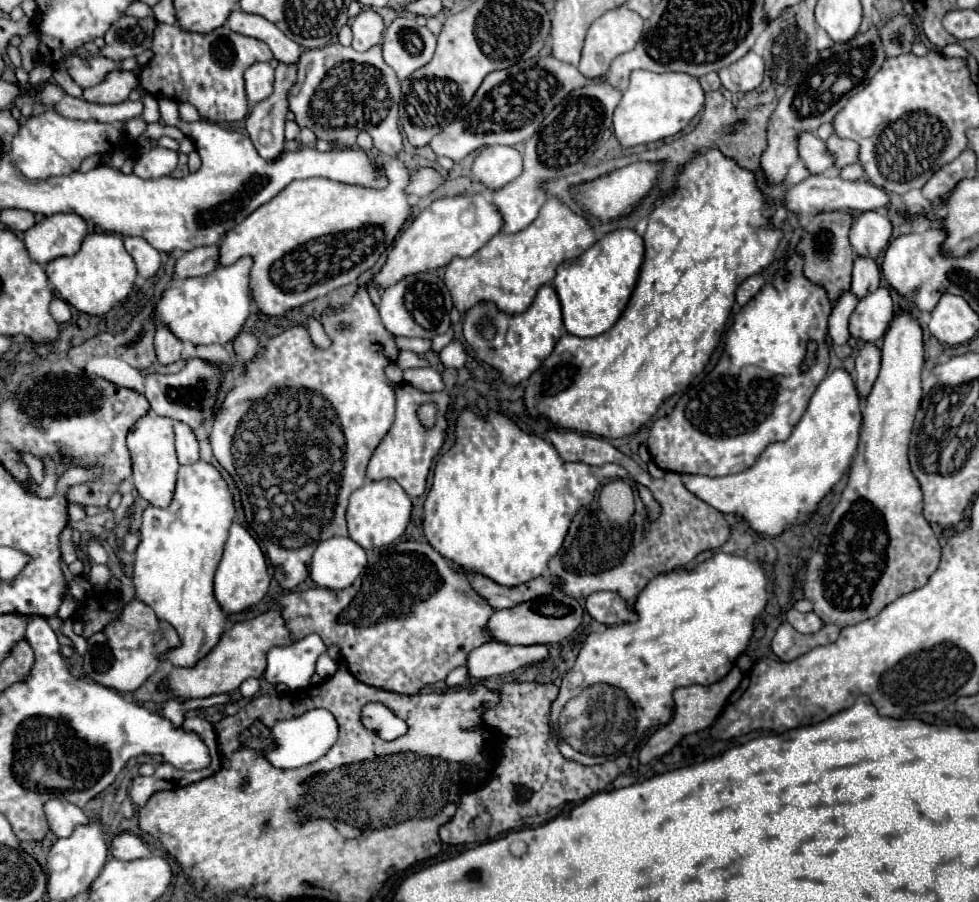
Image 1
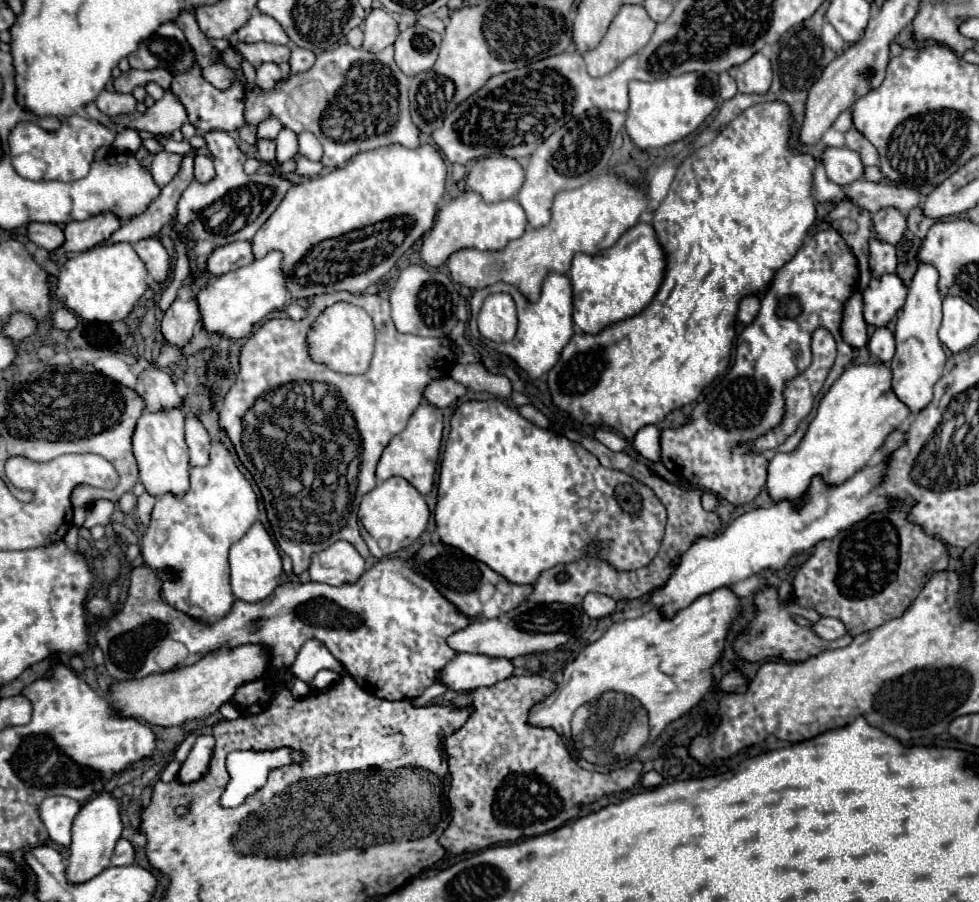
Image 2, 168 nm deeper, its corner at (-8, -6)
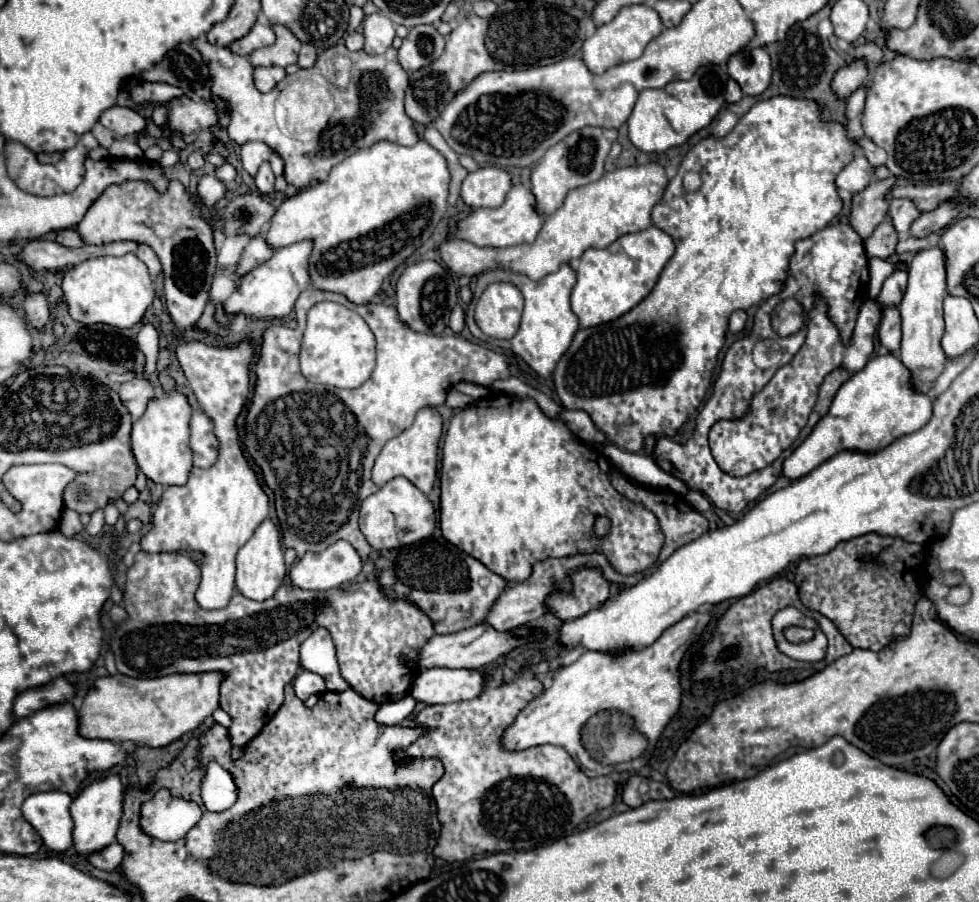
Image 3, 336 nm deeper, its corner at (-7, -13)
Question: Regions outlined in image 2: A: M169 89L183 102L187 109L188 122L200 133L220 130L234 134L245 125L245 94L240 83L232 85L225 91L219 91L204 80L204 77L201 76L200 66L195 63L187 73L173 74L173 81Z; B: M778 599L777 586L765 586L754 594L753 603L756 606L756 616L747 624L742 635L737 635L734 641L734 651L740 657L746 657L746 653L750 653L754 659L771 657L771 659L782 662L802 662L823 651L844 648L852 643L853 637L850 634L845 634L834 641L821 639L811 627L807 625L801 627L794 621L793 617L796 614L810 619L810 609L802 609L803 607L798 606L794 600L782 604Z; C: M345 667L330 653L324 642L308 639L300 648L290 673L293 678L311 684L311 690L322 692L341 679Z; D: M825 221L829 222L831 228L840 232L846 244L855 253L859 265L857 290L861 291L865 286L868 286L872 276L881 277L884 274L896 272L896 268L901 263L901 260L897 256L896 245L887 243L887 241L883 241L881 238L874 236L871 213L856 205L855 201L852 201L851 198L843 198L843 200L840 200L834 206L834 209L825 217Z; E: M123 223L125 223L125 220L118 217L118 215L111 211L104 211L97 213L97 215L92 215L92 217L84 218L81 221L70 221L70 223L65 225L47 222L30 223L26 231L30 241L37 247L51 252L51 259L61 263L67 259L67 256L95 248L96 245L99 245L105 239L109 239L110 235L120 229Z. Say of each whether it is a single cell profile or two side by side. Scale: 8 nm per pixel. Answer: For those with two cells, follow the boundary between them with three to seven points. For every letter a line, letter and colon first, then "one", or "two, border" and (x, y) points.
A: one
B: one
C: two, border (340, 676), (335, 671), (322, 668), (311, 679), (311, 683)
D: two, border (873, 234), (868, 240), (868, 264), (873, 275)
E: two, border (62, 225), (63, 242), (51, 252)

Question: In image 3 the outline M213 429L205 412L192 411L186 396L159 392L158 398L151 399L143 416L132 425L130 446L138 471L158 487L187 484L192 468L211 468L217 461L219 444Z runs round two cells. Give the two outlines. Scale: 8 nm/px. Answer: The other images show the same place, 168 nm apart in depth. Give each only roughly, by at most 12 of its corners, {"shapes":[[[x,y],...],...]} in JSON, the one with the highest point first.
{"shapes":[[[161,391],[133,422],[138,471],[183,486],[194,468],[192,408]],[[192,411],[193,467],[211,468],[219,444],[205,412]]]}

